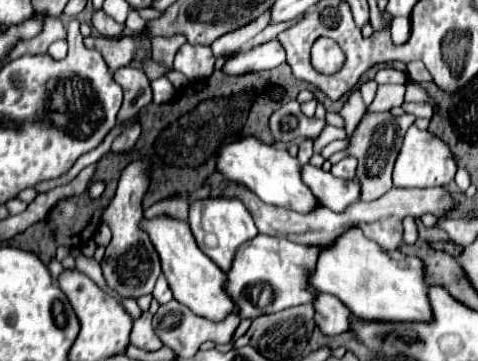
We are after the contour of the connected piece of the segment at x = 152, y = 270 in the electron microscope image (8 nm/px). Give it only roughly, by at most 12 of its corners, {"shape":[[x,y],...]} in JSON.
{"shape":[[148,161],[122,171],[102,217],[100,261],[124,299],[152,293],[162,273],[144,219]]}

